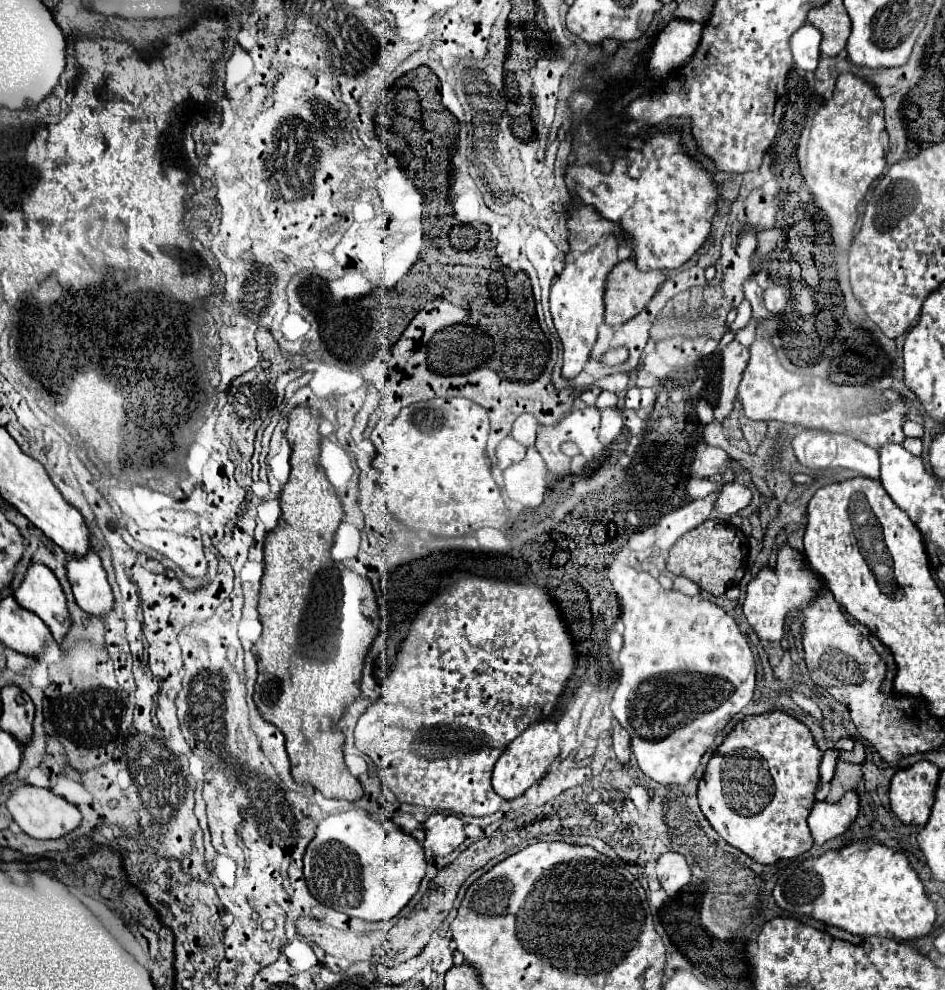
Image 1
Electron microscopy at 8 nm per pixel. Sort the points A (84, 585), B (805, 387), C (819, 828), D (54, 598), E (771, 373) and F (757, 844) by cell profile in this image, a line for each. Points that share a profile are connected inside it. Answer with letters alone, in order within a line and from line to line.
A
B E
C
D
F

